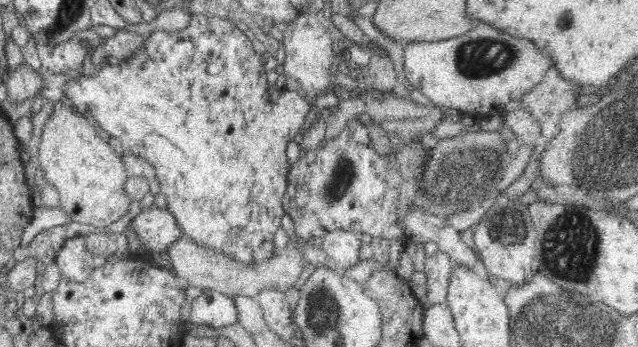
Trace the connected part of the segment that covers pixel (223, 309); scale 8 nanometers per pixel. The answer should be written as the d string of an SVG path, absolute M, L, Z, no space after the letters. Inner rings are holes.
M204 289L204 291L203 295L192 300L189 322L210 328L222 328L238 323L233 297L216 290Z

